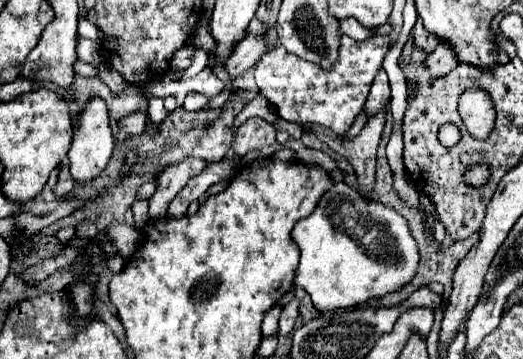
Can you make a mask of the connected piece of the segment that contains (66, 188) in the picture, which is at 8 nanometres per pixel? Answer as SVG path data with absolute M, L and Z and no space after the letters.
M61 163L61 171L59 171L59 179L57 179L57 185L51 189L53 195L57 199L63 199L65 195L69 195L73 191L75 183L71 183L71 175L67 171L67 163Z

